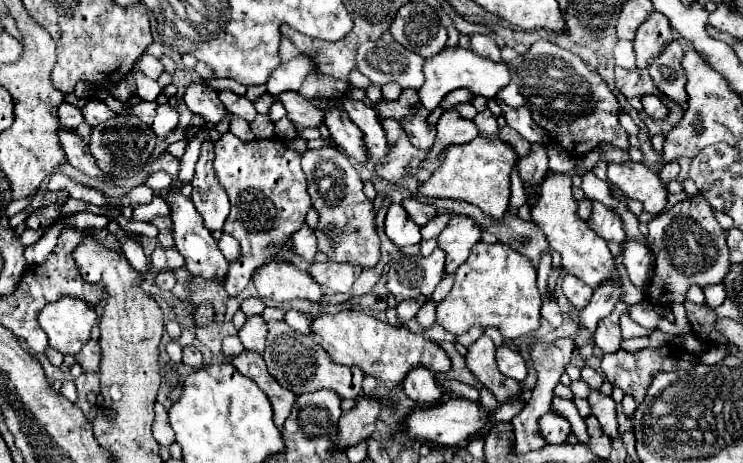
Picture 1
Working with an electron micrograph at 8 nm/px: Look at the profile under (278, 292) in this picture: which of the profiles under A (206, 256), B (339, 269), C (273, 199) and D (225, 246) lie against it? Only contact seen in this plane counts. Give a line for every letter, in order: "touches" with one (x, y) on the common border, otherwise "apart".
A: apart
B: touches (315, 282)
C: touches (259, 266)
D: apart

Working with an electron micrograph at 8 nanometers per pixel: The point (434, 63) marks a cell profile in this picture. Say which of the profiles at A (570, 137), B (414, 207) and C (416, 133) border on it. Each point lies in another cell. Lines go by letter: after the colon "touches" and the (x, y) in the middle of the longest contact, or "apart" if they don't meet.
A: touches (508, 82)
B: apart
C: touches (421, 103)

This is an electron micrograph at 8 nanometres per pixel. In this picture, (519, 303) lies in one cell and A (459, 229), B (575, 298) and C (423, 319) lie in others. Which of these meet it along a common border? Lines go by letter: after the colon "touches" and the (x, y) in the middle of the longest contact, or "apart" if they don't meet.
A: touches (467, 257)
B: apart
C: touches (435, 312)

